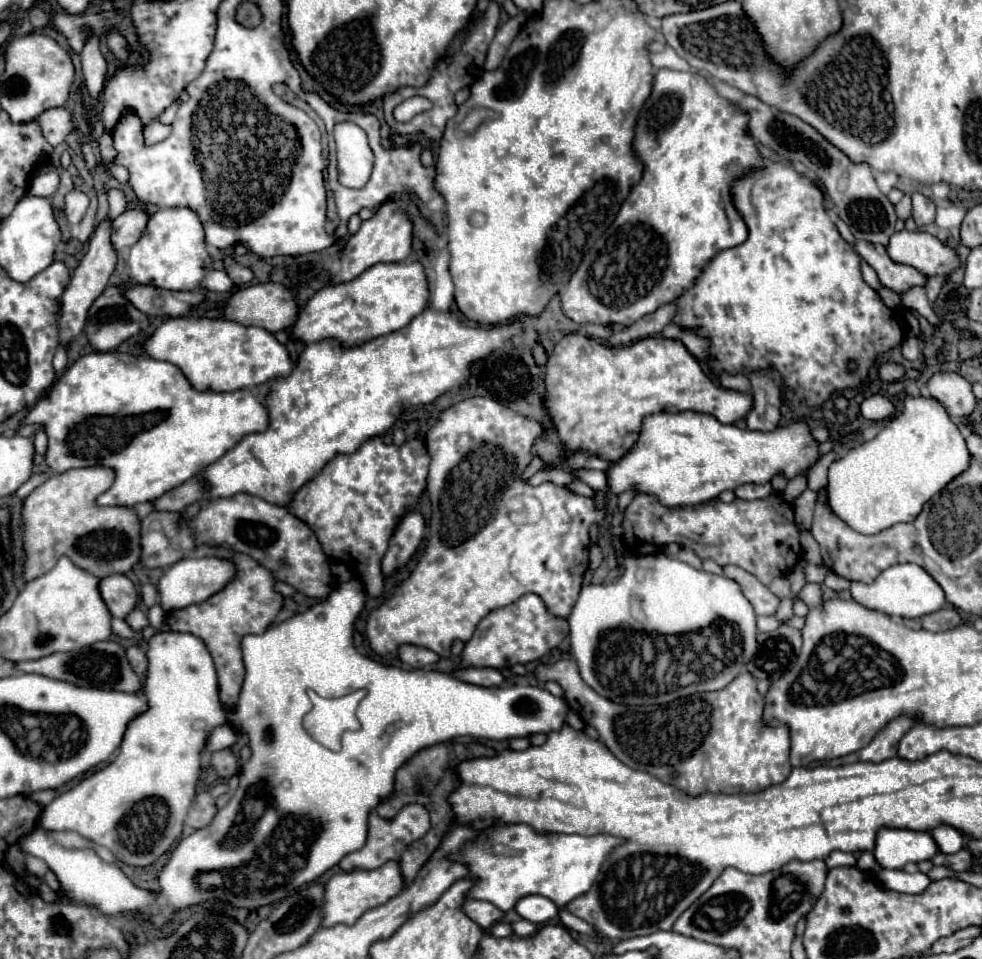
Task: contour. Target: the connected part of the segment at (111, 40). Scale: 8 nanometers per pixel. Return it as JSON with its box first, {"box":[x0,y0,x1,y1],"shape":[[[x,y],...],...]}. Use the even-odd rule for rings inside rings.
{"box":[106,30,129,65],"shape":[[[108,30],[106,32],[106,40],[108,47],[117,57],[121,65],[128,65],[129,54],[126,49],[127,41],[121,34],[117,34]]]}

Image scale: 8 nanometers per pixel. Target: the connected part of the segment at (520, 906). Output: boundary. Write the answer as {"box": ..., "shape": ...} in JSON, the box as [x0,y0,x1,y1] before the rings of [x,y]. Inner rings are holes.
{"box":[516,896,558,924],"shape":[[[524,896],[516,904],[516,912],[534,924],[544,924],[558,914],[558,906],[546,896]]]}

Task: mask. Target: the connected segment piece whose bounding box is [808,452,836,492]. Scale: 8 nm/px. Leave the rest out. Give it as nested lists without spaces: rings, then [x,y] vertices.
[[[828,452],[826,456],[822,456],[810,470],[808,470],[808,488],[818,492],[822,488],[826,488],[826,474],[828,474],[828,468],[830,464],[834,462],[836,454],[834,452]]]

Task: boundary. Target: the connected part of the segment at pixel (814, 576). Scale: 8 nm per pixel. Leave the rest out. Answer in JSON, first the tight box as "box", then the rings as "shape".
{"box":[804,562,826,582],"shape":[[[806,562],[804,566],[804,576],[806,576],[806,582],[822,582],[826,578],[826,568],[824,566],[814,566],[810,562]]]}

